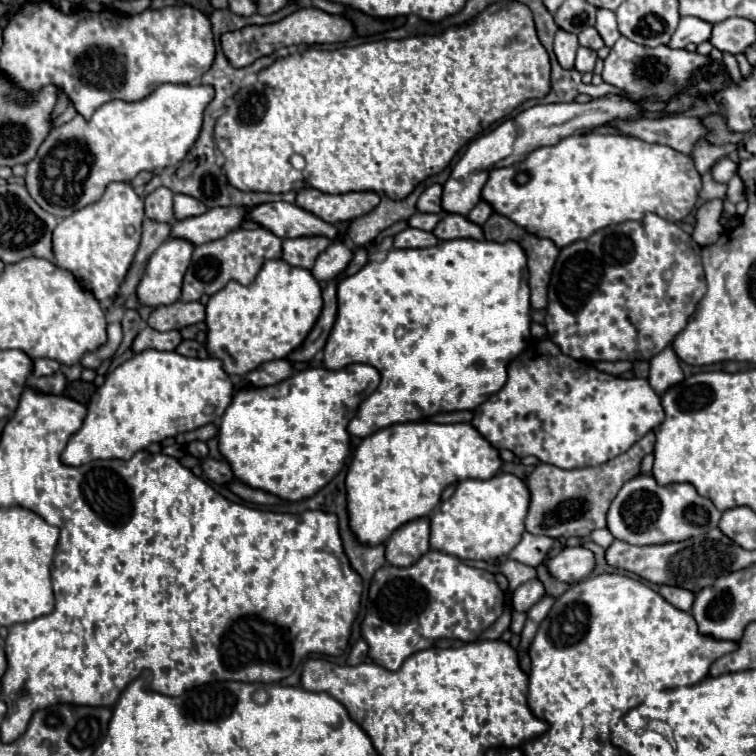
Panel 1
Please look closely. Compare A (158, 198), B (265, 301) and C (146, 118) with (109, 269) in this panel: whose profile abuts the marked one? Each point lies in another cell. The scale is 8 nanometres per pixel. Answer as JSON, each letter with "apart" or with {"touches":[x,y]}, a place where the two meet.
{"A":{"touches":[144,206]},"B":"apart","C":{"touches":[94,201]}}

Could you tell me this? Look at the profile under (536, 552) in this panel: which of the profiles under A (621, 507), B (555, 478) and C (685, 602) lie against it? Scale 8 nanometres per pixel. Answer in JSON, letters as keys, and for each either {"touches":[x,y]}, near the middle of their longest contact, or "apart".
{"A":"apart","B":{"touches":[541,535]},"C":"apart"}

